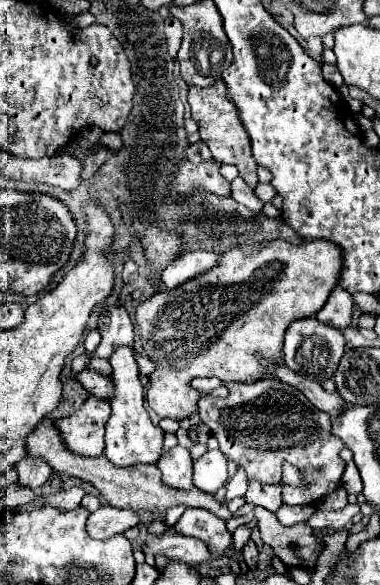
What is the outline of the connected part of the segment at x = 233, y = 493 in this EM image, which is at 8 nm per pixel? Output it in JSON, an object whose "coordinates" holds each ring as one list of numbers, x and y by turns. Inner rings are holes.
{"coordinates":[[236,471,236,475,230,479,230,483,226,485,226,499,232,501,234,497,244,497,246,493,246,473,244,471]]}

